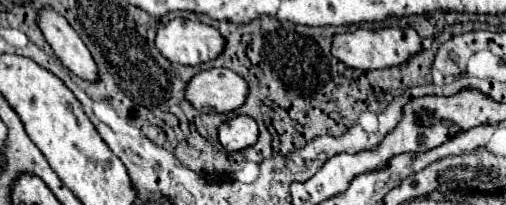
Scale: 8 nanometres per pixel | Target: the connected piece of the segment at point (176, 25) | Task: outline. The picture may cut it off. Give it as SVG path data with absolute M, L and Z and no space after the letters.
M172 18L156 32L156 48L174 64L196 66L216 58L224 48L220 32L204 22Z

